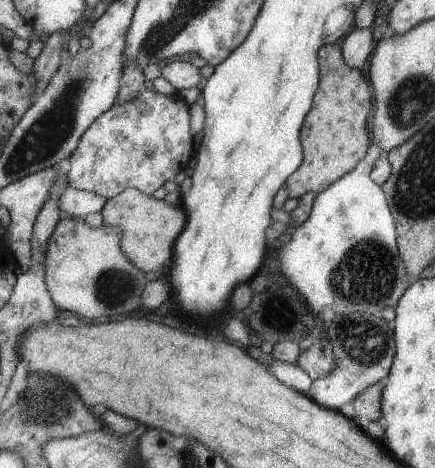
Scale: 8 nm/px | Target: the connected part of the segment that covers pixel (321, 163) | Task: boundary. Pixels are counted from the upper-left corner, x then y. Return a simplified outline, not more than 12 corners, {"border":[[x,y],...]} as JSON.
{"border":[[322,46],[302,123],[294,199],[320,194],[368,151],[366,79]]}

